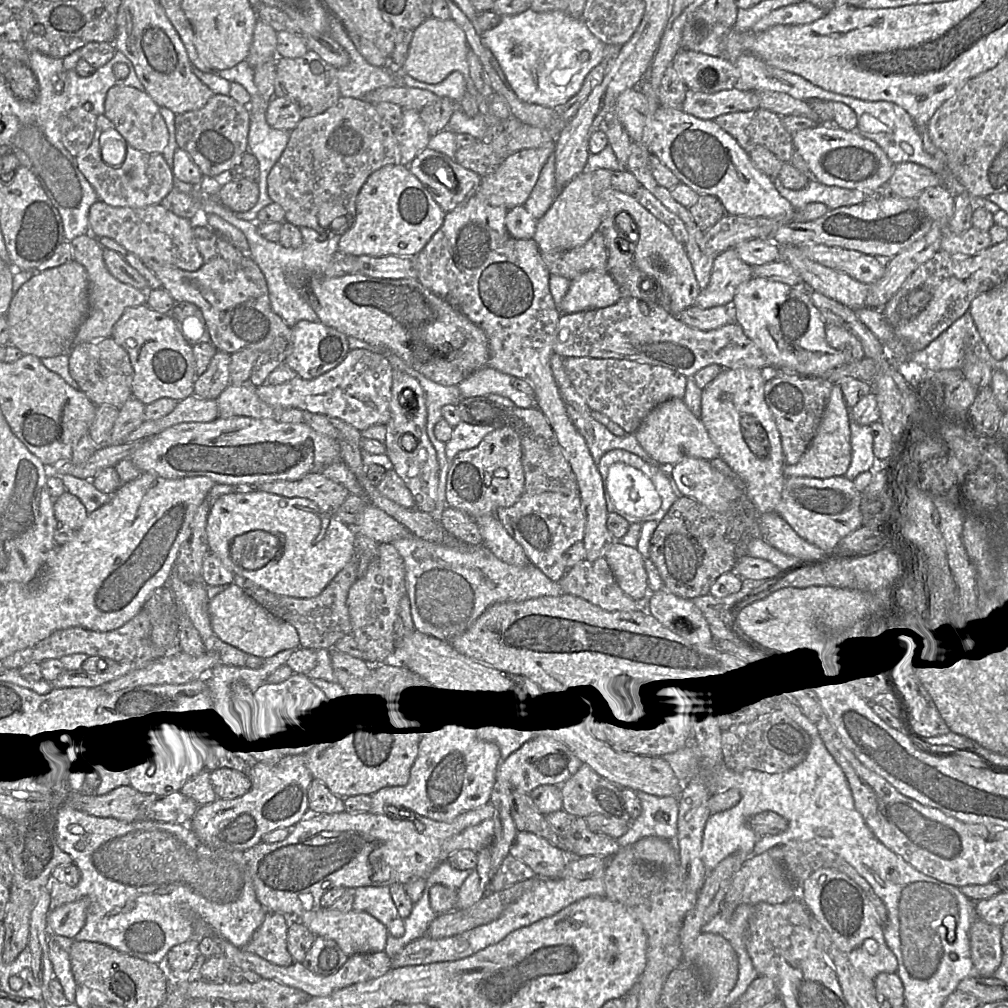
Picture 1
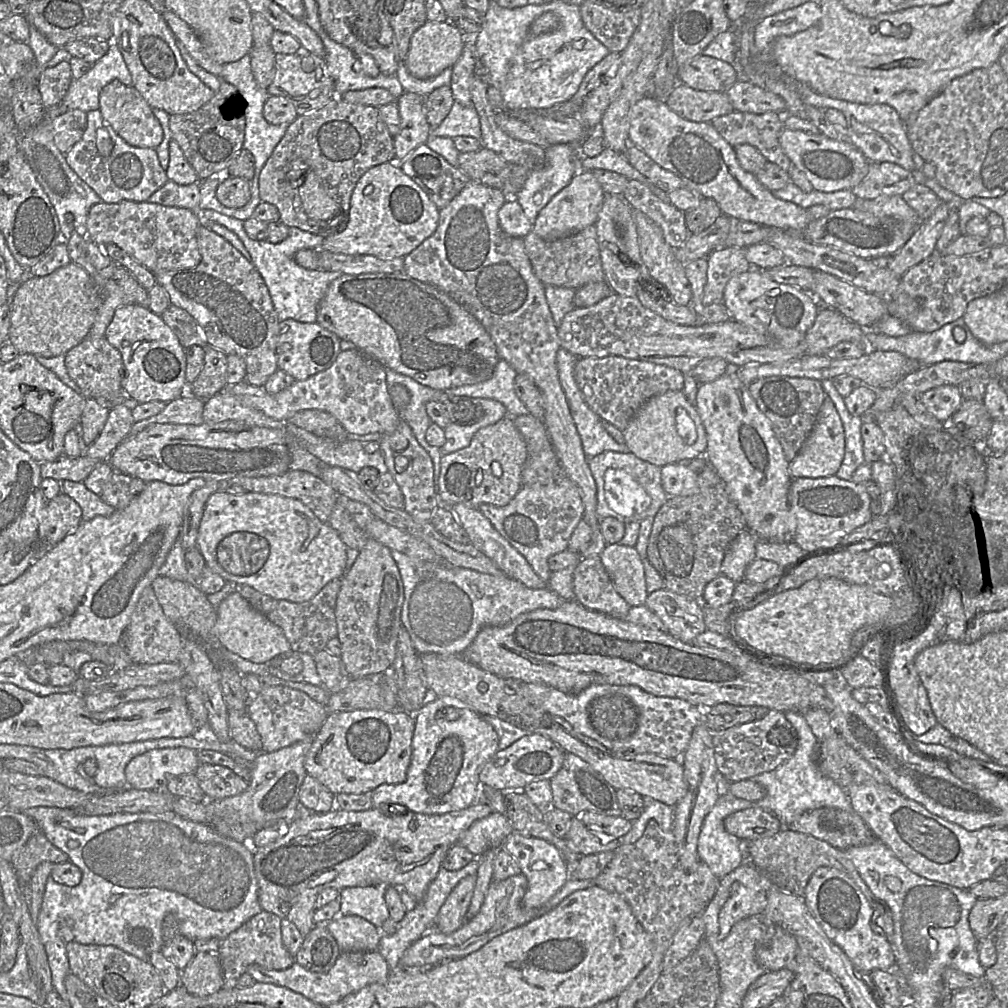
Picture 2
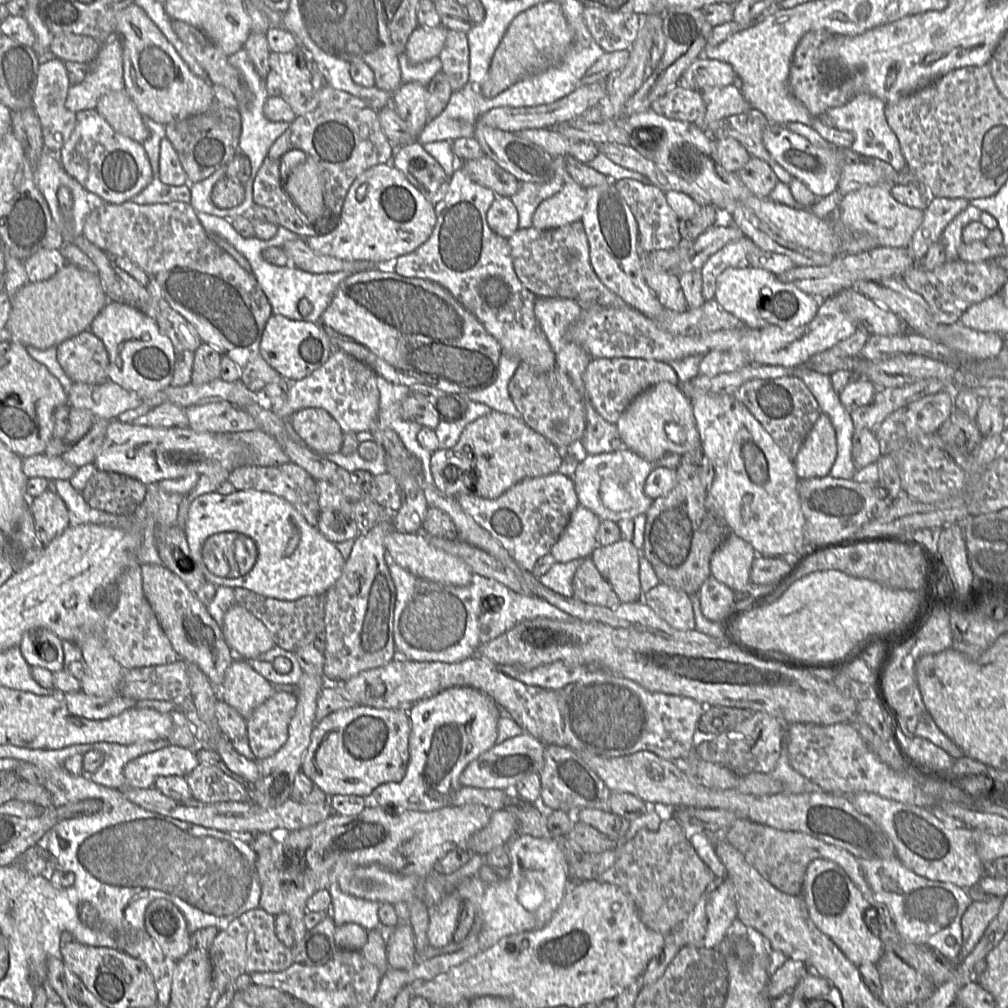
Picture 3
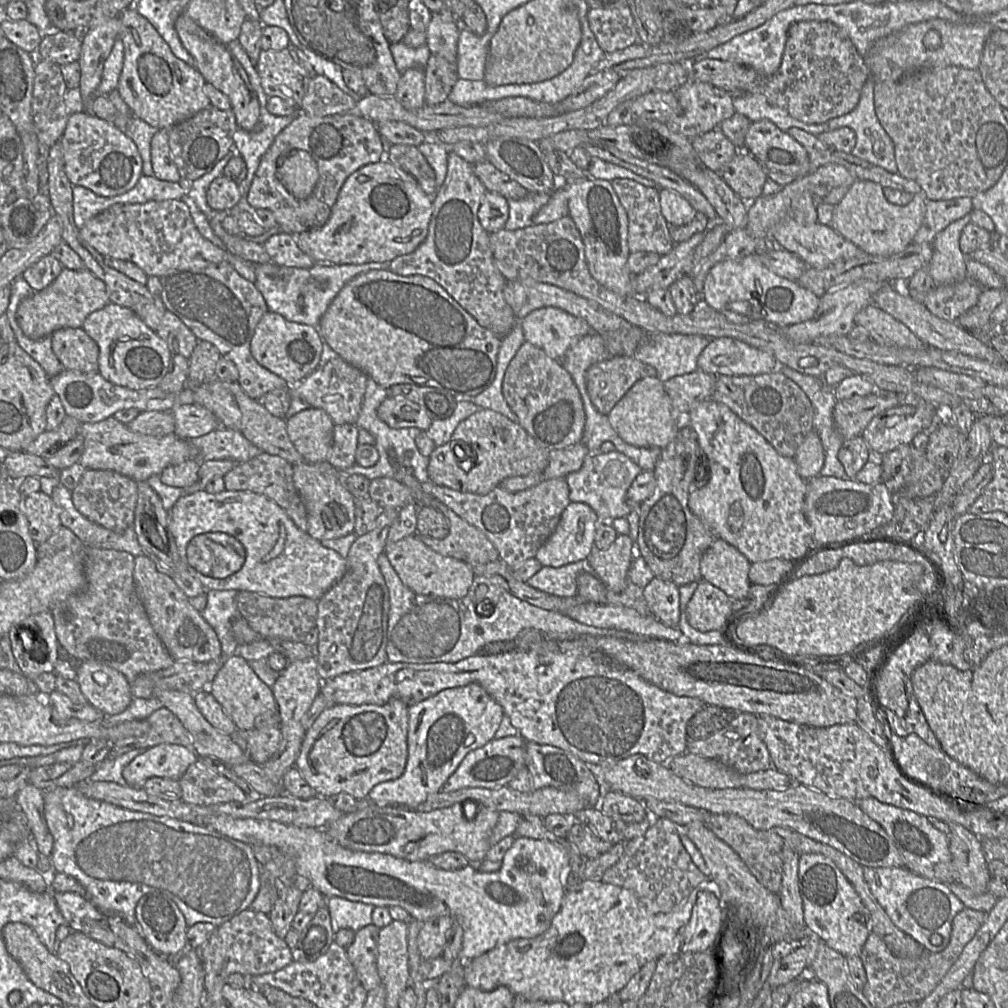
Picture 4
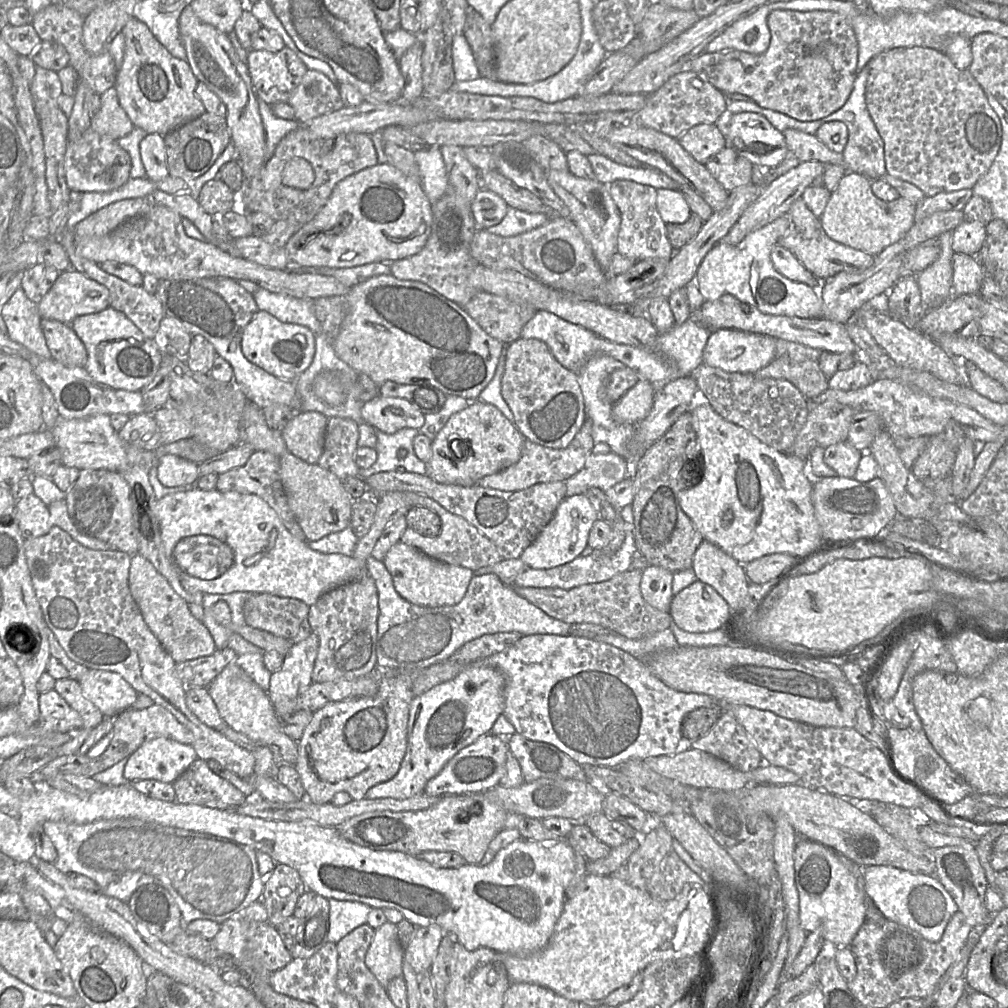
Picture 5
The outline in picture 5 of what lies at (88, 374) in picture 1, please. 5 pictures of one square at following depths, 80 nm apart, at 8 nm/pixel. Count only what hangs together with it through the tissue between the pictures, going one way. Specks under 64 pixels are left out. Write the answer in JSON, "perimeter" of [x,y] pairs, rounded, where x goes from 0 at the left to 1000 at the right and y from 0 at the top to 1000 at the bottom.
{"perimeter":[[[42,315],[40,322],[54,357],[68,364],[83,364],[85,345],[68,321]]]}

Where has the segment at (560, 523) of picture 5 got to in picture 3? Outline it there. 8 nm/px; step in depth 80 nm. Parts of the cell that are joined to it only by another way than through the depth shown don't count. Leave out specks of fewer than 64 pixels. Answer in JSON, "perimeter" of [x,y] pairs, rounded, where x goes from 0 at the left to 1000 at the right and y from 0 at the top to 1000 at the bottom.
{"perimeter":[[[575,500],[546,546],[551,557],[561,559],[572,554],[584,553],[593,541],[595,517],[590,509]]]}

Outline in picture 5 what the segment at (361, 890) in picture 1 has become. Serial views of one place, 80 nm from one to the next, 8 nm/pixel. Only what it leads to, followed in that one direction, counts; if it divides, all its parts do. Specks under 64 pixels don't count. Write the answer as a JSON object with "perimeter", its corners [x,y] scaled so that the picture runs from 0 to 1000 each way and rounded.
{"perimeter":[[[325,892],[326,924],[325,935],[334,936],[351,922],[364,916],[369,902],[355,894]]]}

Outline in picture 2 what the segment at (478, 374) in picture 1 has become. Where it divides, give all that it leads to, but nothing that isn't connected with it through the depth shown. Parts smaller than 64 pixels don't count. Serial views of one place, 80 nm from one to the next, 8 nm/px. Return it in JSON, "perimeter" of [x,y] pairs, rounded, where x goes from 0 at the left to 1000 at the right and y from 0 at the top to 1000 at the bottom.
{"perimeter":[[[495,357],[489,372],[484,377],[469,382],[452,384],[439,389],[444,389],[451,393],[493,397],[501,403],[503,412],[506,413],[523,411],[523,405],[510,387],[512,373],[513,369],[504,359]]]}

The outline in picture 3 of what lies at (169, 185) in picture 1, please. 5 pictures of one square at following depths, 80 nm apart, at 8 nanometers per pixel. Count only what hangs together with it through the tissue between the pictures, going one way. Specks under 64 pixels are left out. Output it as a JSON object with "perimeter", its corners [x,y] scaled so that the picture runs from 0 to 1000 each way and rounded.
{"perimeter":[[[95,109],[74,113],[74,127],[57,153],[63,168],[106,202],[130,199],[152,179],[150,164],[141,143],[116,132]]]}

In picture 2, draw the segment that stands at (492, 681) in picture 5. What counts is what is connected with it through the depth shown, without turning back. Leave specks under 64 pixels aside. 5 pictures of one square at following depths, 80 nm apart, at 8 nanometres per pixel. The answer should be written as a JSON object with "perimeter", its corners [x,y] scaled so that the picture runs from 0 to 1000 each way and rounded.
{"perimeter":[[[430,690],[411,707],[412,723],[409,750],[403,774],[394,778],[379,778],[367,786],[369,800],[382,805],[386,798],[397,798],[404,804],[425,809],[441,808],[461,803],[478,793],[479,779],[475,768],[480,759],[495,744],[494,729],[478,709],[447,690]]]}

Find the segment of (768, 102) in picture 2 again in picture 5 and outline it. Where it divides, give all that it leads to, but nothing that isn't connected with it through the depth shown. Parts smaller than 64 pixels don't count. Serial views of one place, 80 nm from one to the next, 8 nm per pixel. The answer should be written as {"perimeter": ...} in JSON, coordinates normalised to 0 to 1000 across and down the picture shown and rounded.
{"perimeter":[[[684,69],[667,75],[653,89],[641,94],[639,106],[628,113],[622,122],[673,137],[690,124],[710,123],[722,110],[720,102],[721,95],[717,91]]]}

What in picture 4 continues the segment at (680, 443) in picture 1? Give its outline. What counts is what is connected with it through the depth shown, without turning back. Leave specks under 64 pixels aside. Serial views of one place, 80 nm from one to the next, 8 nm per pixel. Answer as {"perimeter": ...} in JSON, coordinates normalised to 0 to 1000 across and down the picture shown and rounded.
{"perimeter":[[[651,374],[631,379],[603,411],[611,430],[623,440],[631,443],[659,444],[670,434],[673,422],[659,380]]]}

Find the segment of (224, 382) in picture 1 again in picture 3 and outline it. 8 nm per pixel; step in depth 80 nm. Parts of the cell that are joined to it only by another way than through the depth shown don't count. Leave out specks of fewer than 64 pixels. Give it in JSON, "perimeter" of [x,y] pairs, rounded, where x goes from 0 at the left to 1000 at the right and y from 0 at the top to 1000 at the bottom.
{"perimeter":[[[200,340],[192,348],[188,381],[199,382],[217,376],[220,351],[211,343]]]}

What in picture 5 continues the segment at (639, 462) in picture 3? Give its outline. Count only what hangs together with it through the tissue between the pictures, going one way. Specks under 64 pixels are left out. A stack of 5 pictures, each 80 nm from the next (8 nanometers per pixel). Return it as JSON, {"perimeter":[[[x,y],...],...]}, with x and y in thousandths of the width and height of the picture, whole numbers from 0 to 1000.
{"perimeter":[[[605,447],[601,450],[585,450],[578,464],[570,471],[560,477],[562,493],[579,490],[585,484],[594,484],[598,488],[619,476],[626,468],[626,459]]]}

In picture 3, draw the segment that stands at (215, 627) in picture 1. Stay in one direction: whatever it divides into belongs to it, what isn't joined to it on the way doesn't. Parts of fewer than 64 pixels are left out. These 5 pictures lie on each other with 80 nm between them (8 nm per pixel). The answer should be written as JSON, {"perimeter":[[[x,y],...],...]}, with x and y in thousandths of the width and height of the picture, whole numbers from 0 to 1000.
{"perimeter":[[[235,598],[224,607],[219,625],[233,650],[242,655],[256,655],[258,650],[274,641],[262,618]]]}

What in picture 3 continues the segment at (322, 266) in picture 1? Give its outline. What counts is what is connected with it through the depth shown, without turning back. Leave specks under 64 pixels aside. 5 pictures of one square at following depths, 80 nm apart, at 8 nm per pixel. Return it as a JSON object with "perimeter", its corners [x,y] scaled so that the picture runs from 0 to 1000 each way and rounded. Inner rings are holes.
{"perimeter":[[[195,210],[194,213],[206,234],[222,236],[245,257],[250,266],[250,272],[269,303],[271,312],[280,313],[291,318],[315,320],[328,301],[337,281],[347,274],[346,271],[341,269],[312,272],[291,264],[273,264],[264,260],[260,255],[261,248],[267,245],[279,246],[284,239],[299,236],[280,224],[276,224],[274,233],[267,238],[259,238],[254,235],[242,236],[234,230],[227,217],[200,210]],[[299,297],[305,297],[310,303],[310,309],[305,313],[300,313],[297,311],[296,302]]]}

